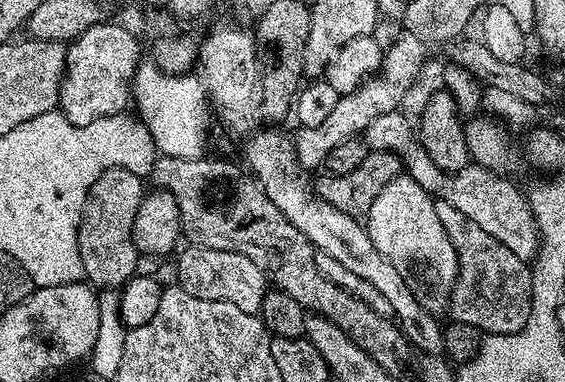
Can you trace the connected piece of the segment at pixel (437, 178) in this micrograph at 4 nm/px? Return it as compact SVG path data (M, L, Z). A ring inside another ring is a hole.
M402 110L385 113L368 125L363 134L368 148L372 151L393 152L398 156L404 172L426 192L453 205L485 233L512 250L517 257L532 260L539 252L539 230L526 194L522 194L508 176L499 175L476 163L467 164L459 172L443 171L429 157L414 124L410 123L404 113Z

